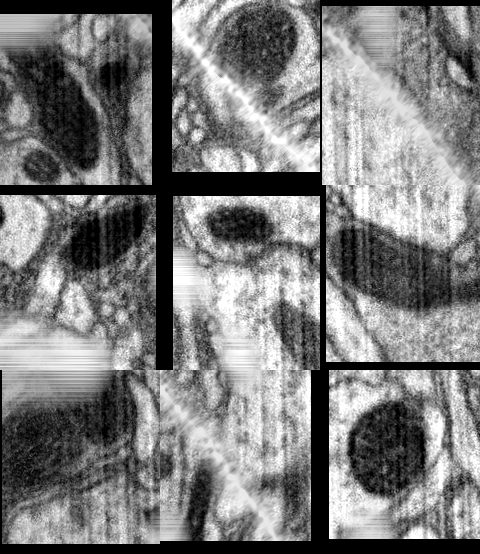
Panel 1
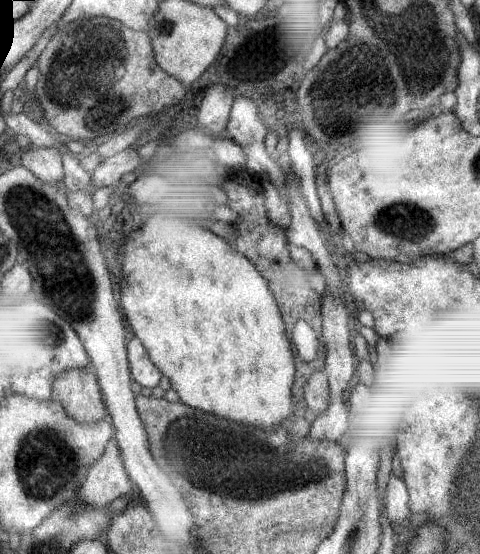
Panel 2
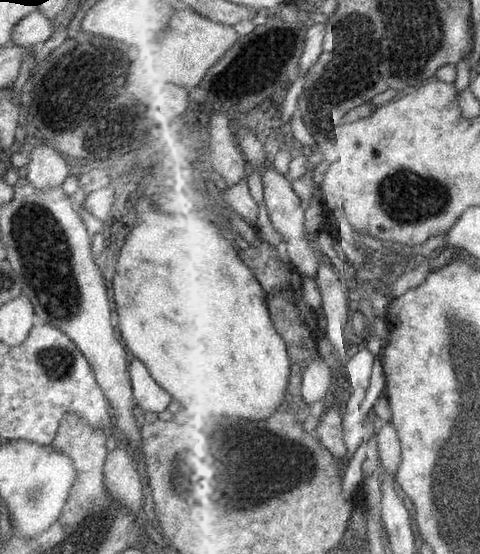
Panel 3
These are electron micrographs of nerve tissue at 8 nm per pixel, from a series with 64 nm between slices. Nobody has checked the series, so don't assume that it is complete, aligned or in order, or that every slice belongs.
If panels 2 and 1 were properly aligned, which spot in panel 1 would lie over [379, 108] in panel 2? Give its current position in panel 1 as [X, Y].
[55, 461]

